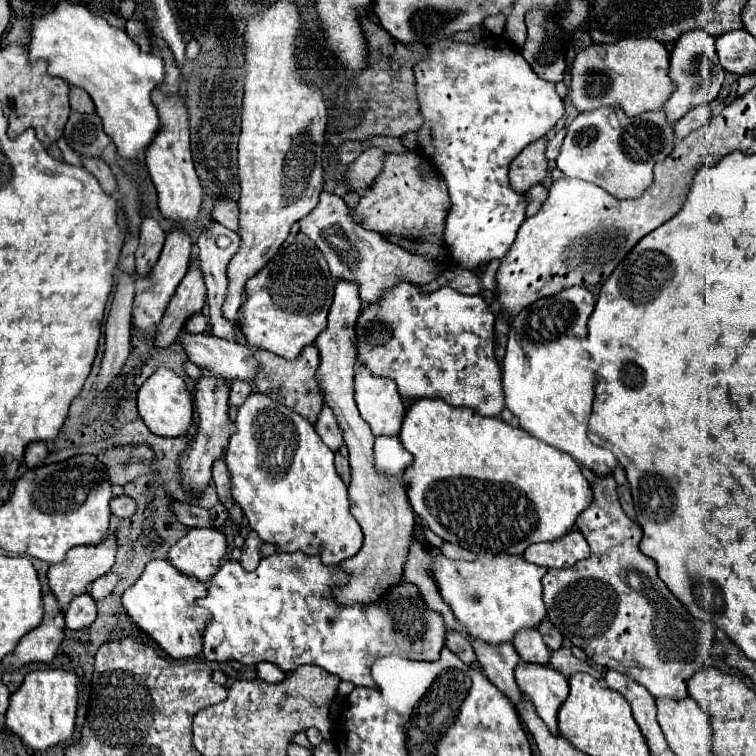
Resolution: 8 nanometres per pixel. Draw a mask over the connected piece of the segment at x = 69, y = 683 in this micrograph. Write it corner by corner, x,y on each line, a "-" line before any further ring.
63,669
31,671
23,685
11,695
11,705
5,713
7,729
17,735
25,747
45,753
47,749
65,743
75,733
77,713
77,675

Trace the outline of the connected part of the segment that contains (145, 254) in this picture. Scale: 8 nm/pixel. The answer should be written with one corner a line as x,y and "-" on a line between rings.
145,217
143,223
141,223
139,247
135,251
137,275
147,273
147,269
159,259
159,253
163,249
163,243
165,243
165,231
161,229
161,225
155,219

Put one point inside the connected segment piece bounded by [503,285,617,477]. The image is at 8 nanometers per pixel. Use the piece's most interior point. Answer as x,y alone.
548,384

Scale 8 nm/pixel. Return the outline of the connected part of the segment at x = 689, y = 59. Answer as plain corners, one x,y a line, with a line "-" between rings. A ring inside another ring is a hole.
703,29
685,33
677,43
671,53
671,67
669,67
669,77
675,85
675,91
669,95
669,99
663,103
663,111
667,115
667,123
675,125
679,117
689,113
689,109
711,103
721,89
725,69
717,61
717,51
715,51
715,39
709,33
703,33

